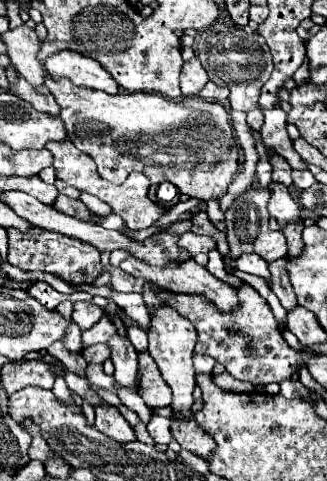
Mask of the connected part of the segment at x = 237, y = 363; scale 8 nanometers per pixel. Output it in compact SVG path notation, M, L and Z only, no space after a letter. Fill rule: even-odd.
M145 283L145 293L143 299L147 303L149 313L155 313L155 309L159 309L159 305L169 303L181 317L189 319L195 329L197 329L197 343L195 343L195 353L201 355L209 355L215 361L225 365L225 371L229 375L233 375L235 379L241 381L249 381L253 385L269 385L269 383L281 383L283 379L291 379L297 373L299 363L307 363L307 359L311 357L311 353L297 353L293 351L285 339L281 337L279 329L277 329L277 321L267 305L267 301L249 285L241 285L241 289L237 289L239 301L243 303L243 307L239 307L239 311L231 311L231 315L223 315L217 307L211 307L207 303L203 303L203 299L199 299L199 295L175 295L169 301L161 301L155 295L155 285L153 283ZM229 329L239 331L239 335L229 335Z

